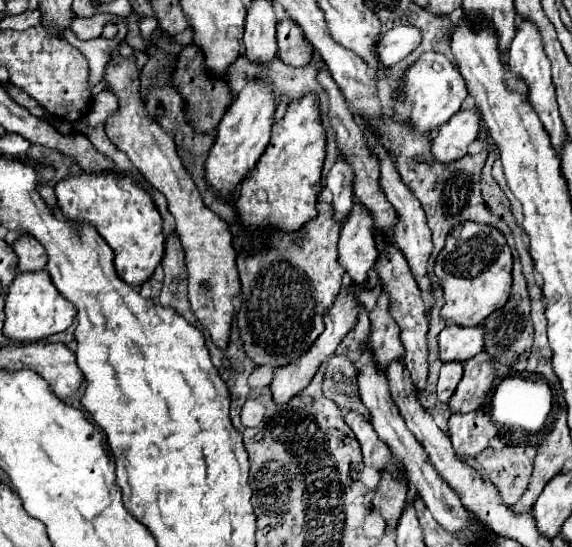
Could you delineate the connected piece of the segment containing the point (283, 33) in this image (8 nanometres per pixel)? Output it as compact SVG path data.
M292 19L278 21L278 57L290 67L308 65L312 59L312 49L304 39L302 29Z

